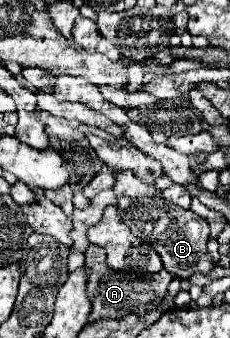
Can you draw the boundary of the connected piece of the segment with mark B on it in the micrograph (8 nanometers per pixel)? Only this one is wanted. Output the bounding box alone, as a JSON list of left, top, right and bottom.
[114,170,214,278]

